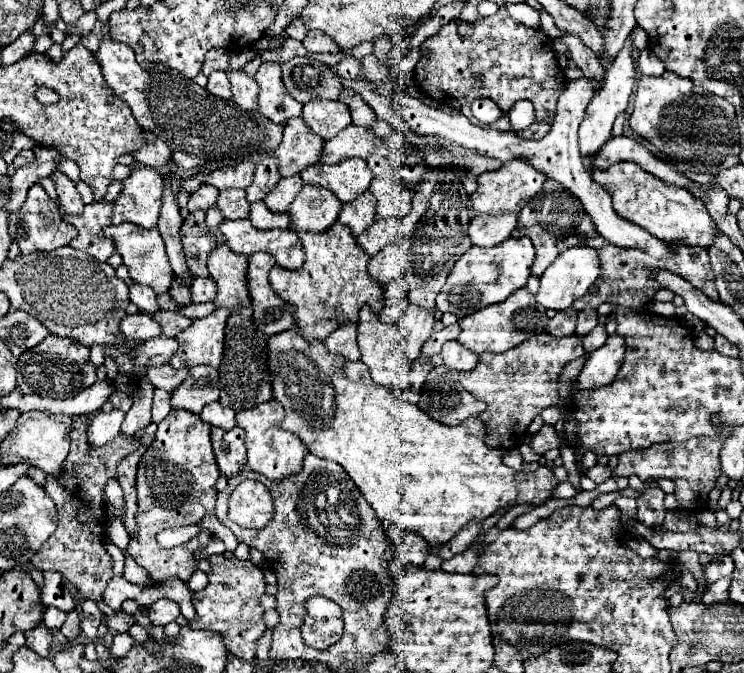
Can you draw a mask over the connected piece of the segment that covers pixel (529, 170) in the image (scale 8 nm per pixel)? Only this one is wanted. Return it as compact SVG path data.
M525 158L509 160L505 162L499 170L493 172L483 172L477 182L479 188L471 196L471 206L479 214L497 214L497 212L519 212L535 194L541 192L543 182L549 178L543 172L537 172Z

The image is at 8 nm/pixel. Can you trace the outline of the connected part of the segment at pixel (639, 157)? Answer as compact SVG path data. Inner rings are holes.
M615 136L615 138L611 138L599 150L599 154L595 156L595 162L593 164L597 168L609 168L611 164L621 162L621 160L633 160L643 170L651 172L653 176L657 176L663 182L673 184L673 186L683 186L685 188L685 186L691 186L693 184L693 186L697 186L703 192L707 192L711 188L719 188L721 190L719 184L695 184L695 182L691 182L685 174L679 174L677 170L669 168L669 162L653 156L637 138L631 138L631 136Z

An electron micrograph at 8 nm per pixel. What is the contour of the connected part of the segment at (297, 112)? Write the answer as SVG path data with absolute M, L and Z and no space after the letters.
M263 62L255 76L259 84L259 112L267 116L271 122L281 124L287 118L301 116L303 104L299 104L283 86L281 64L279 62Z

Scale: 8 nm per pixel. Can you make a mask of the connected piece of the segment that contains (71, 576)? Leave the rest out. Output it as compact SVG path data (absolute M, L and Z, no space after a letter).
M79 416L73 418L73 430L75 434L71 434L71 452L67 456L67 464L63 466L63 476L59 480L51 480L51 476L47 476L45 482L45 492L53 498L57 506L59 526L55 534L43 543L43 548L31 558L31 564L37 570L61 572L69 582L75 584L83 598L101 600L103 590L113 576L113 562L103 548L103 486L109 478L115 478L117 462L129 452L133 452L139 446L139 440L123 438L119 434L107 446L95 448L87 442L87 424Z

